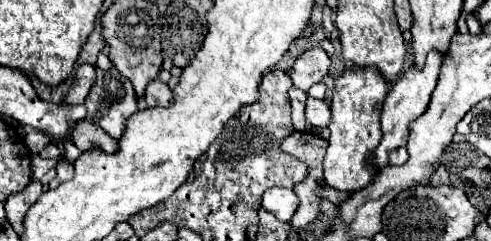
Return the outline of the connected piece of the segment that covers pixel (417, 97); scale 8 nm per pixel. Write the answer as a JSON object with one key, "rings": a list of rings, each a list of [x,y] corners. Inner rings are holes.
{"rings":[[[438,50],[428,52],[424,68],[418,68],[418,66],[410,64],[408,70],[396,80],[396,84],[388,92],[388,96],[384,100],[384,106],[382,106],[382,114],[380,114],[380,124],[382,124],[384,136],[382,136],[382,140],[380,140],[378,148],[376,148],[376,154],[374,154],[374,164],[378,168],[388,164],[388,152],[390,150],[406,146],[406,140],[408,140],[408,134],[410,134],[408,126],[410,126],[412,120],[416,120],[418,116],[422,116],[426,112],[426,106],[430,102],[430,94],[436,88],[436,82],[438,82],[438,76],[440,76],[442,60],[444,60],[444,54],[440,54]]]}

